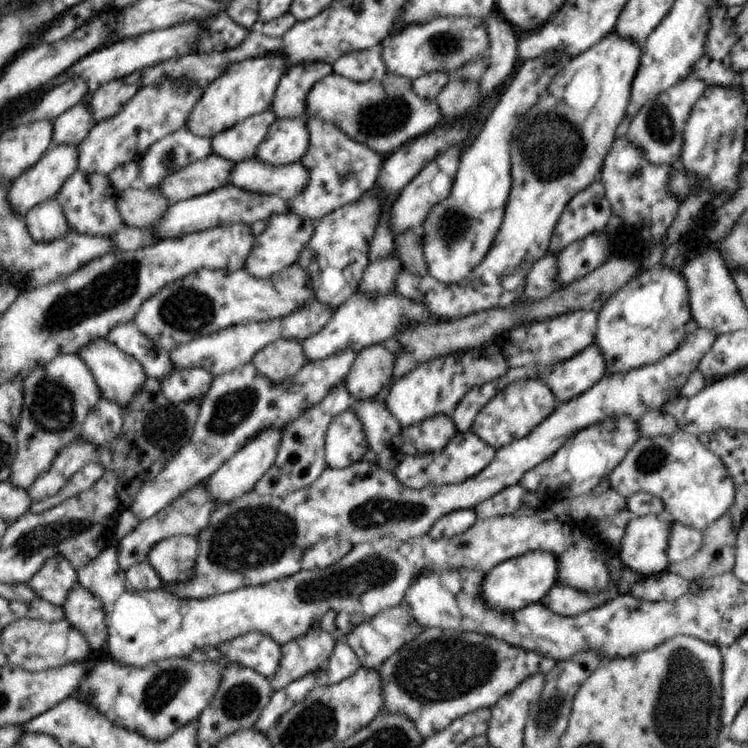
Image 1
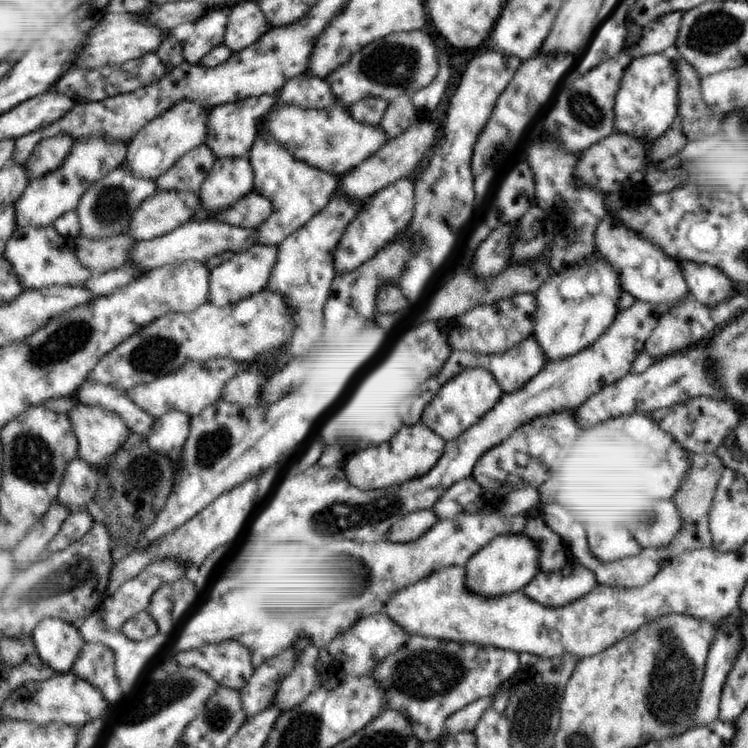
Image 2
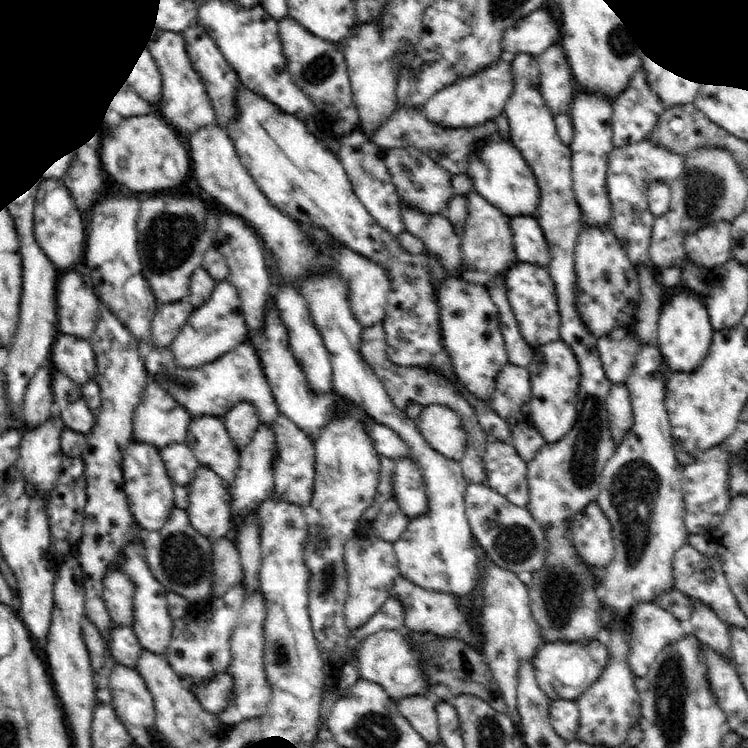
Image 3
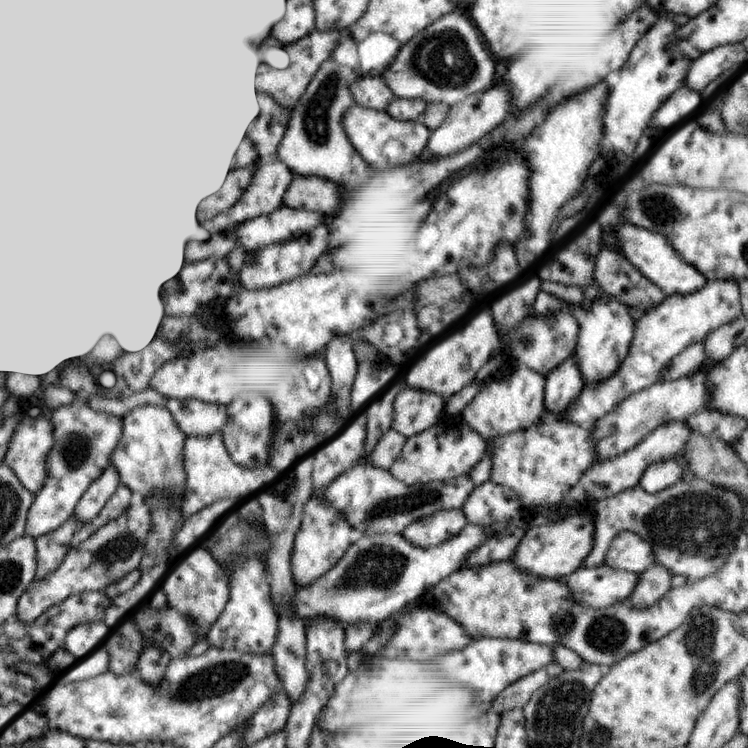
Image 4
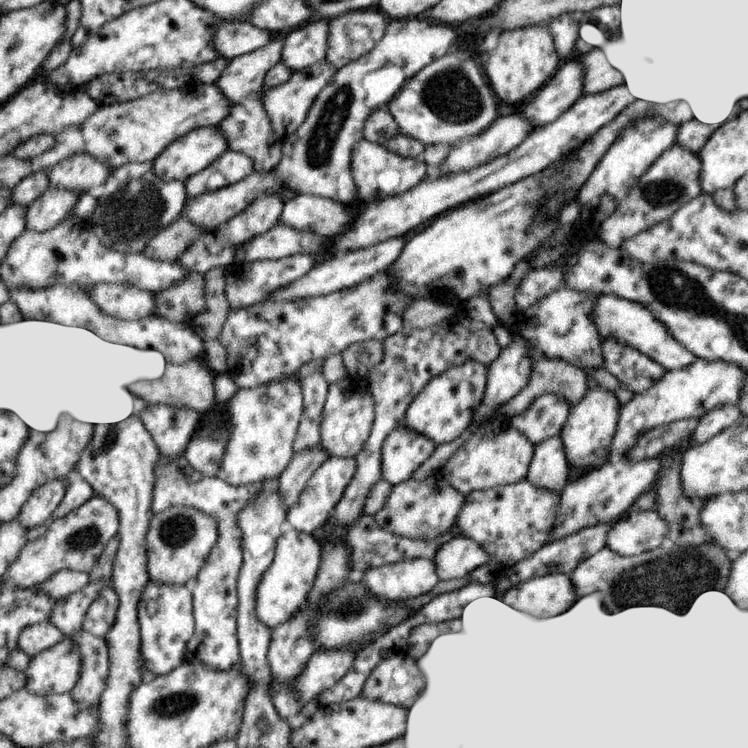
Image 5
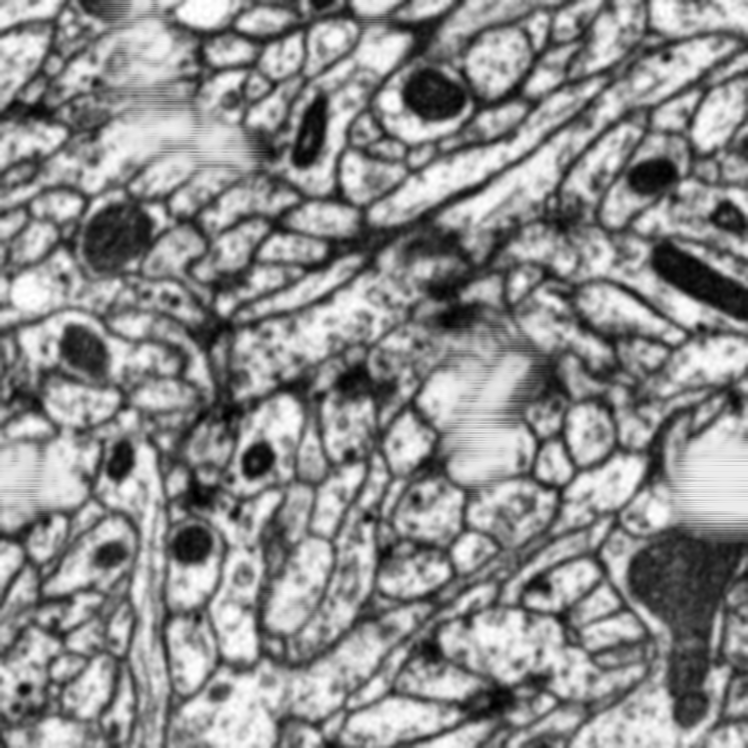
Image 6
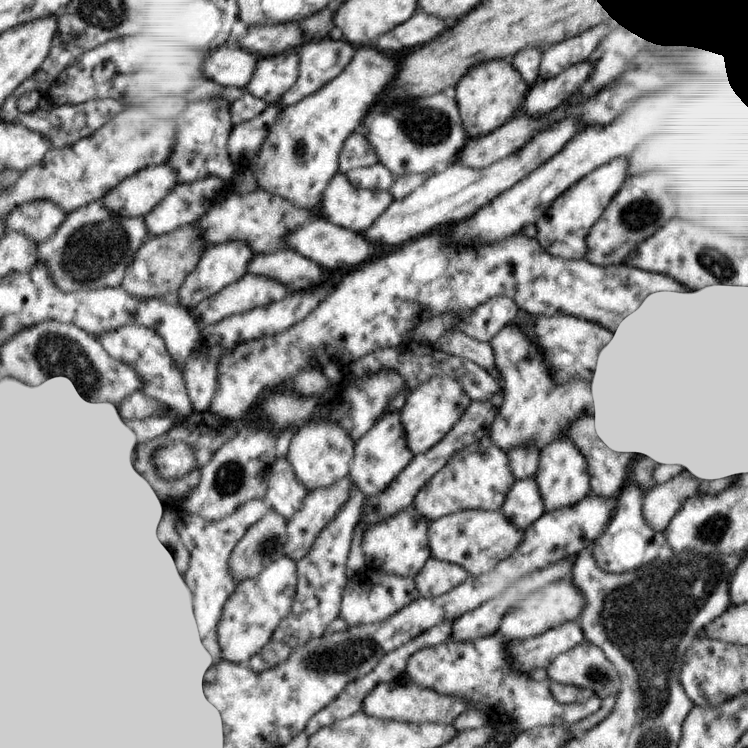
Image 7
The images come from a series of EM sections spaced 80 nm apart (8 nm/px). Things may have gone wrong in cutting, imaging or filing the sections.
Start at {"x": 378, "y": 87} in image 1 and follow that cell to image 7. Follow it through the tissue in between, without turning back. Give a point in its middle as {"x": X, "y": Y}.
{"x": 355, "y": 209}

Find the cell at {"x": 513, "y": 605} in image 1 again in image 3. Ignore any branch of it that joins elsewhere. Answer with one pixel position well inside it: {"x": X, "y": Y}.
{"x": 684, "y": 333}

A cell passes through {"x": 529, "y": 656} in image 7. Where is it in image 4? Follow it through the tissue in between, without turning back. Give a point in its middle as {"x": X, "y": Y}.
{"x": 629, "y": 552}

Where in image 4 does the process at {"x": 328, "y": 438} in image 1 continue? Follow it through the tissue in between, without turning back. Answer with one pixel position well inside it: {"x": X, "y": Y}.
{"x": 343, "y": 449}

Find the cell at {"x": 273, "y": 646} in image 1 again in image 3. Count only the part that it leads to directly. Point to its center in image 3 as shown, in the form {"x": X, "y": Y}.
{"x": 652, "y": 627}

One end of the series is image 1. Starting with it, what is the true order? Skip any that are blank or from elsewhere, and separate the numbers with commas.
1, 2, 3, 4, 5, 6, 7

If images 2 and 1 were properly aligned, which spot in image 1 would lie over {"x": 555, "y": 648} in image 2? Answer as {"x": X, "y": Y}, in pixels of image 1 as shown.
{"x": 572, "y": 658}

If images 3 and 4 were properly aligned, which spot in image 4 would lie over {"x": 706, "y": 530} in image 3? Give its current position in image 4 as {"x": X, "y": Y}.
{"x": 368, "y": 652}

